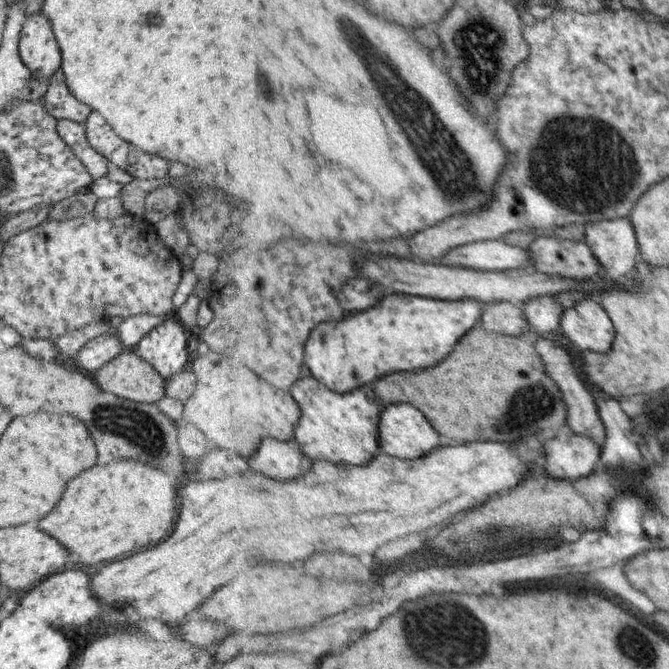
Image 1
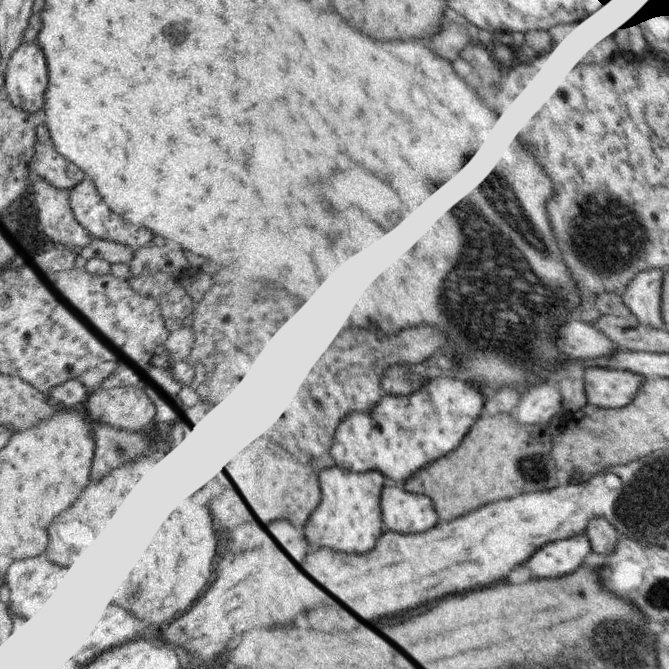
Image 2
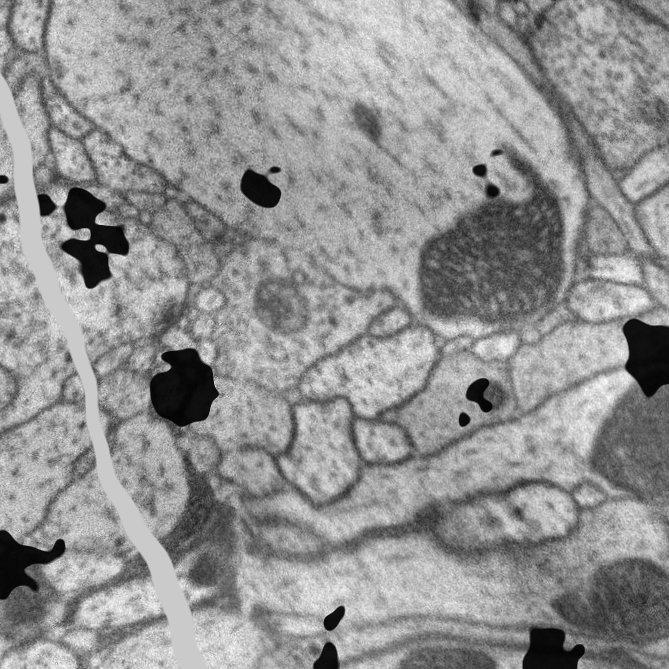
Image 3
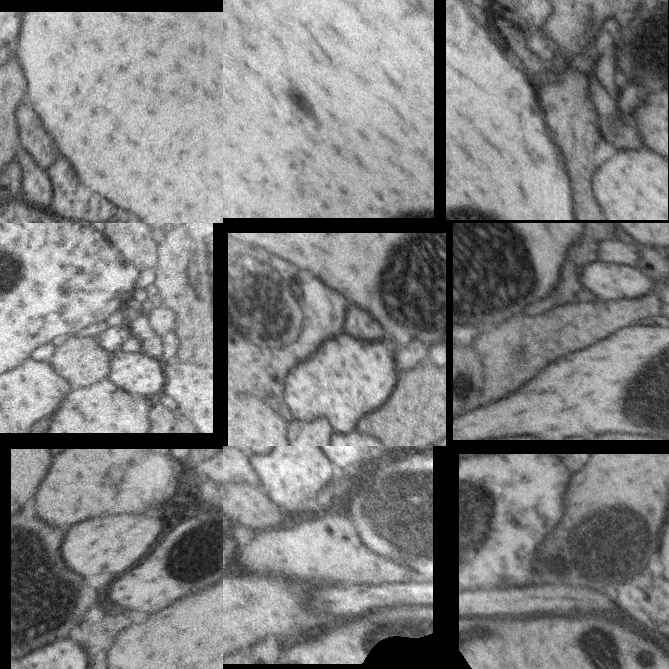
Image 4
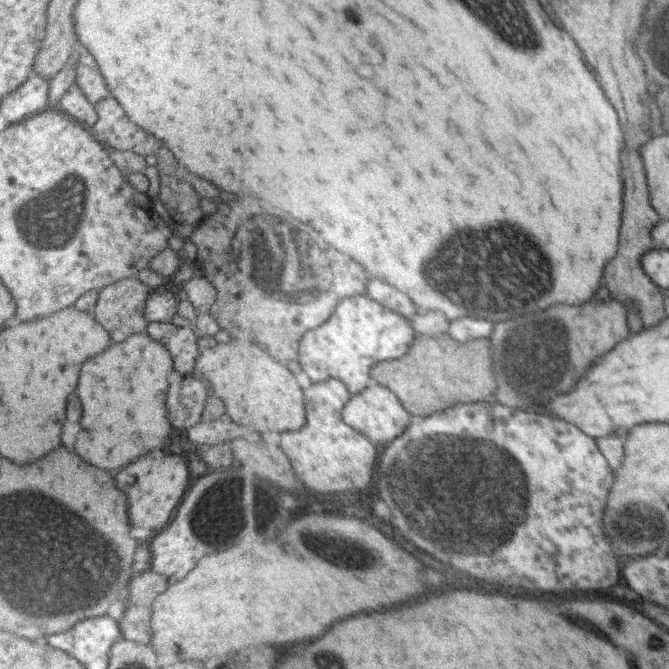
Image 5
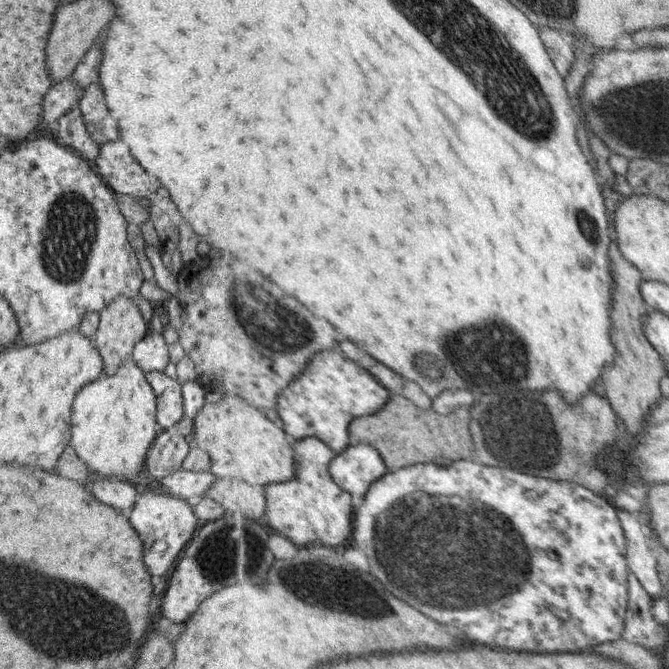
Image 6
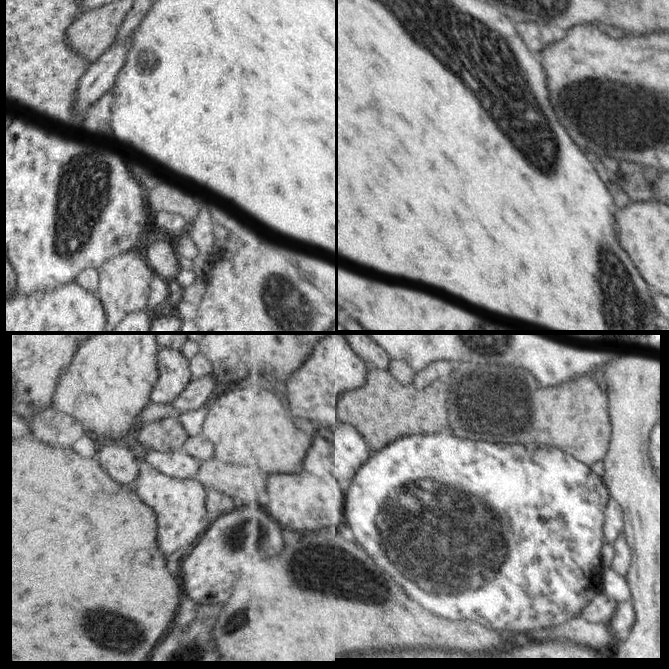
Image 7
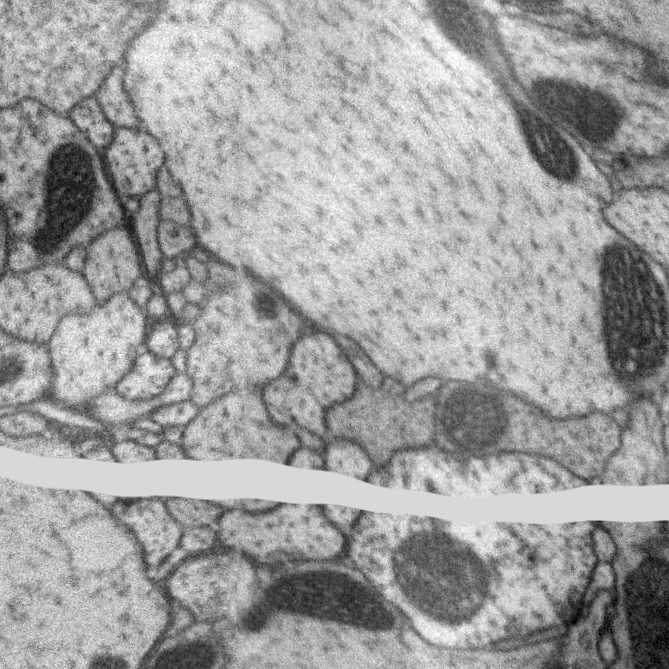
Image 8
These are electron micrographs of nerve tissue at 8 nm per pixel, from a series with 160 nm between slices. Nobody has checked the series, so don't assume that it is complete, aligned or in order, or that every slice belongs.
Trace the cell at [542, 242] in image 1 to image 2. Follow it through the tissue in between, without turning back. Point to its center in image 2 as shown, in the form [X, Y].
[629, 334]

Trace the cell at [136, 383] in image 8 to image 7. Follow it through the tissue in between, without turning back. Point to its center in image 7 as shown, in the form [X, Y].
[174, 376]

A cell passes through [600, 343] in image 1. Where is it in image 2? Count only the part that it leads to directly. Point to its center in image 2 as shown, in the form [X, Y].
[609, 389]

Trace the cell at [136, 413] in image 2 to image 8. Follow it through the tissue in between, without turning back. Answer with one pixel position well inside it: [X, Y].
[112, 263]

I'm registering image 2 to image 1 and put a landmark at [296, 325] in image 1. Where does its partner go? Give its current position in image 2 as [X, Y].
[324, 398]

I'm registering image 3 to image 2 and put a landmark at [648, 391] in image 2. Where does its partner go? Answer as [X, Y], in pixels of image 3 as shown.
[622, 309]

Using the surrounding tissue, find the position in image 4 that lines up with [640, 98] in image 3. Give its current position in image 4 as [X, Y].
[576, 56]

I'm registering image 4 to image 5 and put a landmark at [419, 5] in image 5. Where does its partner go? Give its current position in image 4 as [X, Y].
[366, 33]

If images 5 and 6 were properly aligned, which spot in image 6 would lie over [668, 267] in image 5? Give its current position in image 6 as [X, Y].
[651, 328]

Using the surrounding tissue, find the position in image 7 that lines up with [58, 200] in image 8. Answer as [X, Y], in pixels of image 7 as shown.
[67, 189]

